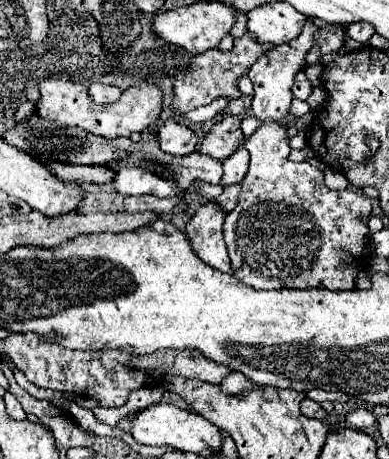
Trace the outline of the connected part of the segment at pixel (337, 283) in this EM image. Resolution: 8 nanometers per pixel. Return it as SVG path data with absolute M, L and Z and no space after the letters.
M307 19L299 37L289 43L277 45L265 51L249 69L249 79L255 85L253 115L261 121L255 133L247 139L245 149L251 155L249 171L241 183L241 195L237 207L227 215L223 223L223 237L227 243L233 275L253 289L283 289L283 287L325 287L333 291L355 289L355 279L361 267L369 261L369 229L367 217L371 215L371 203L365 195L353 191L331 191L323 183L323 173L311 163L289 161L289 135L283 119L289 115L293 101L293 81L305 63L307 51L315 45L319 27Z

